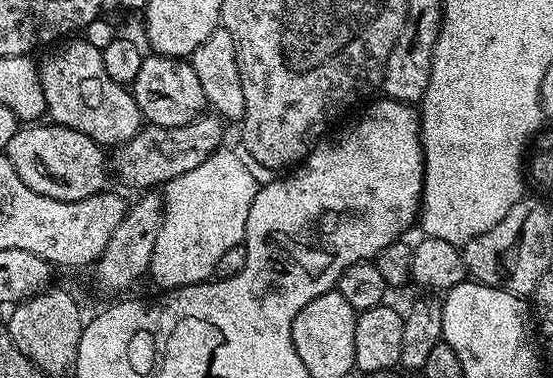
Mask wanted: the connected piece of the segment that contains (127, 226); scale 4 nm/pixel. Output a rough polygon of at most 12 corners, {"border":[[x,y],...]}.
{"border":[[155,189],[128,206],[93,264],[103,291],[148,274],[163,220]]}

